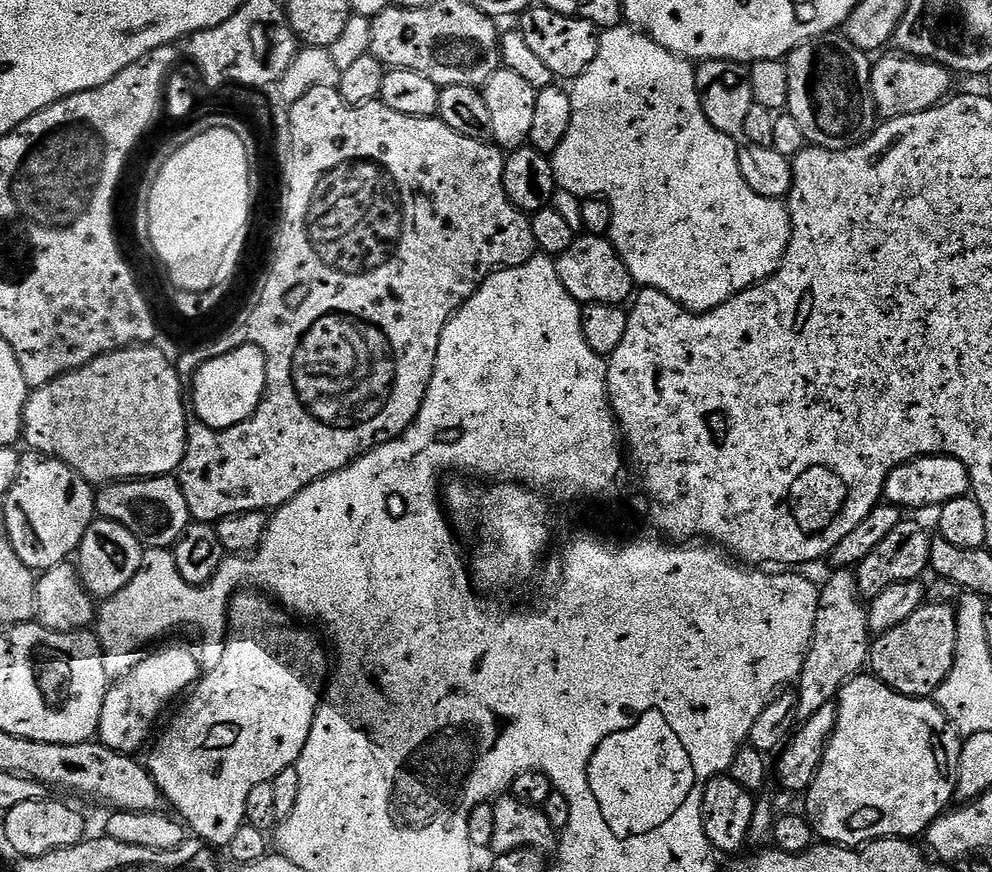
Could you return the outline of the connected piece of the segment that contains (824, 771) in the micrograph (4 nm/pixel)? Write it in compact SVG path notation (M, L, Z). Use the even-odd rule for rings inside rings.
M871 674L852 677L840 689L835 705L836 725L828 739L818 774L806 793L806 815L813 833L821 841L841 846L863 846L871 840L889 838L923 837L956 796L960 733L931 699L895 692Z

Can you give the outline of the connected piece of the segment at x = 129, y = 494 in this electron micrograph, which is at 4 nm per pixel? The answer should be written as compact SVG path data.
M172 476L109 483L99 489L96 511L103 519L126 526L126 530L133 532L148 548L171 549L192 520L192 511L182 494L179 479Z

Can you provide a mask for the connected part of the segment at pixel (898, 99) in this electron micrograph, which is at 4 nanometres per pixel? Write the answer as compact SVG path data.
M903 54L891 55L881 55L881 60L877 59L872 65L872 98L876 101L877 113L884 120L925 112L949 95L948 87L953 77L947 68L927 60L913 60Z

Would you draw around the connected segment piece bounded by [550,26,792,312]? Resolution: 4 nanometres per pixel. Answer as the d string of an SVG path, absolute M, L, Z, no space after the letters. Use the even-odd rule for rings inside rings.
M631 27L605 28L600 33L600 45L598 54L590 66L586 66L583 74L576 77L570 88L572 98L572 117L570 118L570 130L566 130L566 138L558 146L556 152L551 153L552 169L556 175L557 185L564 188L575 198L603 198L612 208L612 230L610 239L616 253L622 258L626 270L632 276L633 285L640 288L653 288L662 294L666 294L674 302L678 302L689 312L709 312L718 306L722 306L731 296L737 296L739 292L745 292L748 288L760 284L764 280L775 276L780 265L784 262L784 256L788 249L788 243L792 237L792 215L788 212L788 205L783 199L774 197L762 197L746 184L746 180L739 170L738 144L733 137L727 136L721 130L712 129L710 122L703 113L699 91L696 88L696 68L682 56L675 56L670 50L658 46L649 36ZM624 132L707 132L704 136L704 145L700 148L700 156L691 156L680 148L664 148L660 157L651 164L644 160L640 164L640 148L636 144L624 144Z

